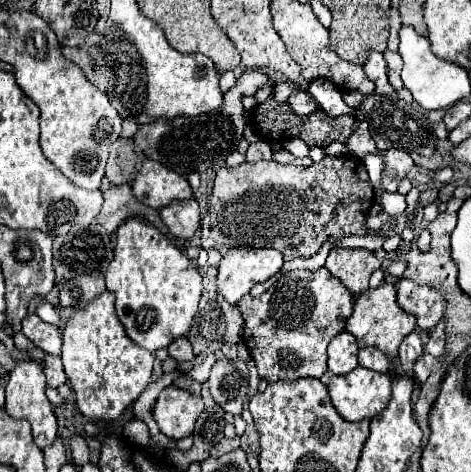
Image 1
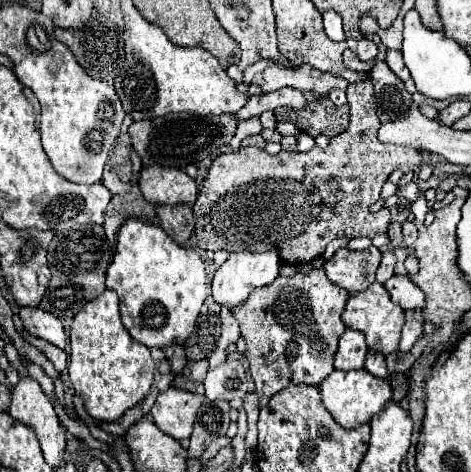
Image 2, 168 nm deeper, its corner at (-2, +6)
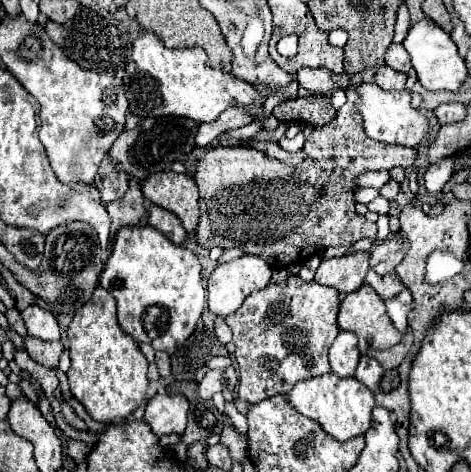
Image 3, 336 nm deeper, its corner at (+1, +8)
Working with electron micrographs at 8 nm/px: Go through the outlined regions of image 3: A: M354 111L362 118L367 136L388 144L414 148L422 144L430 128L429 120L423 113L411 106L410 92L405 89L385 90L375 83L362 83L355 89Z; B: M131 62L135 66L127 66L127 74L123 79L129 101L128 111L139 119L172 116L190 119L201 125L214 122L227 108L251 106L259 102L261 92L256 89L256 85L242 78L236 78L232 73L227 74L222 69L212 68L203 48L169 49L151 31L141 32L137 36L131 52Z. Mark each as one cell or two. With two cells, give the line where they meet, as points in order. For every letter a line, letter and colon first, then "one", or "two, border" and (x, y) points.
A: one
B: one

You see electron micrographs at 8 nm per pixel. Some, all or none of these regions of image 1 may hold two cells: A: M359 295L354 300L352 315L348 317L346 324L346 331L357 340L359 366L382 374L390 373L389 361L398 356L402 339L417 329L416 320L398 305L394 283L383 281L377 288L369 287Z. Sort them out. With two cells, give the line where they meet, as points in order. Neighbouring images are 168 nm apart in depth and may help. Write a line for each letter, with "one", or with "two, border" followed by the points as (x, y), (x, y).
A: two, border (359, 349), (369, 346), (377, 347), (389, 360)

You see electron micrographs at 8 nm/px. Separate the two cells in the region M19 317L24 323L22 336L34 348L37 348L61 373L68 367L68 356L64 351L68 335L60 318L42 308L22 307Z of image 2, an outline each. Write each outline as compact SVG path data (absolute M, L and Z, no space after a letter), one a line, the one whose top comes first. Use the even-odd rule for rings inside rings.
M22 307L19 317L24 323L26 333L36 338L42 338L58 348L64 349L67 345L68 335L60 318L42 308Z
M24 333L23 338L25 342L28 342L34 348L37 348L52 364L57 372L61 373L68 367L68 356L64 349L54 346L54 344L42 340L42 338L36 338L36 336L31 336L29 333Z

